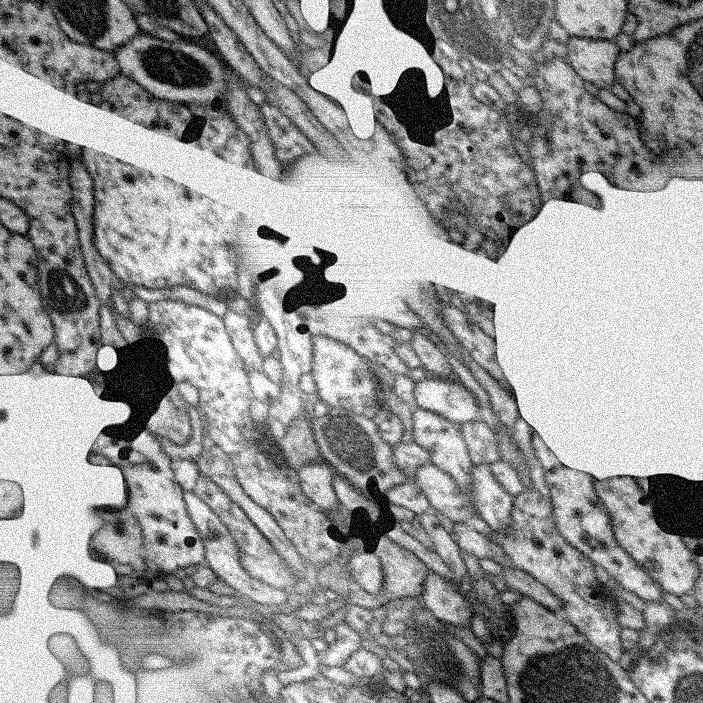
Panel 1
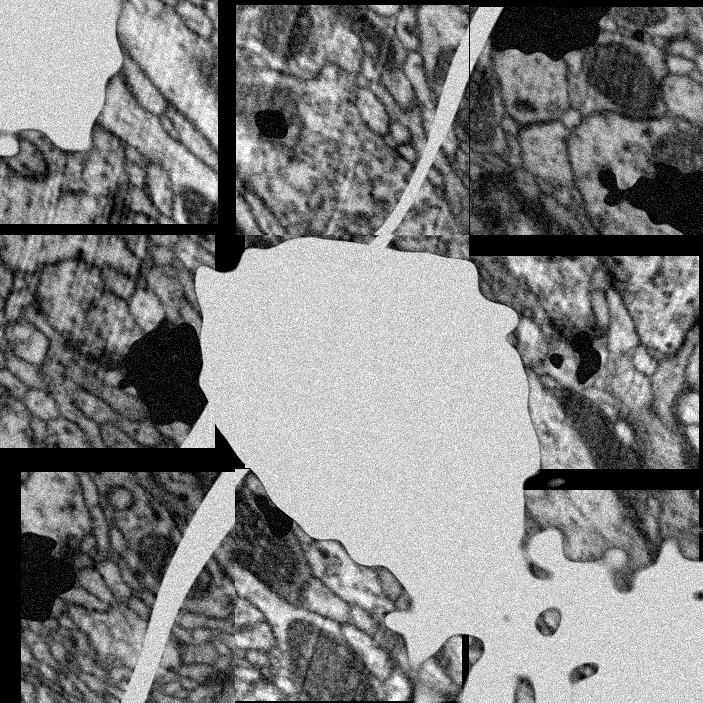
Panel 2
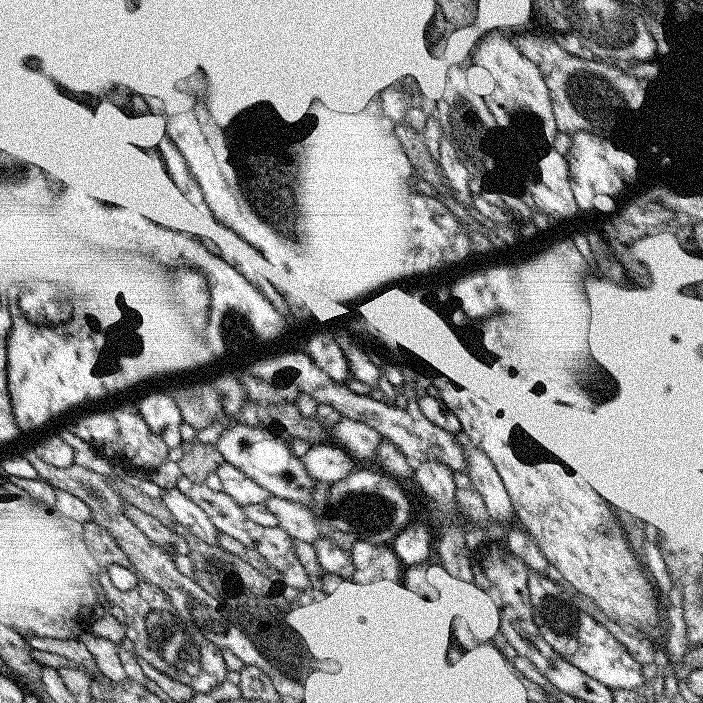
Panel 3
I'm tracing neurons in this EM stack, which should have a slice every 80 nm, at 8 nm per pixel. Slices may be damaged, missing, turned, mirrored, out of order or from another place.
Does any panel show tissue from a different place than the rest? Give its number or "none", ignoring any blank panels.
none

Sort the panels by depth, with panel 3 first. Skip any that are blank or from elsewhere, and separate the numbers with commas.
3, 2, 1

